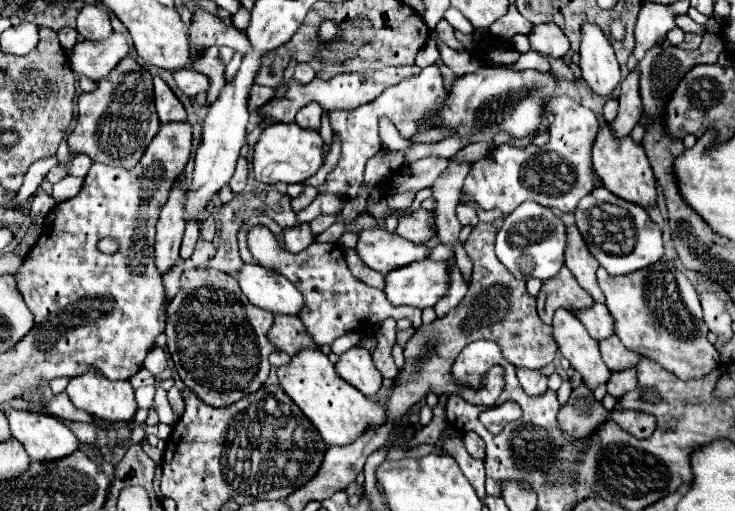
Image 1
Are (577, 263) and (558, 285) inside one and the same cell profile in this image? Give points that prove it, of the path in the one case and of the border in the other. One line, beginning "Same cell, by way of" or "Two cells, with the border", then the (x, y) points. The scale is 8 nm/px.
Two cells, with the border (564, 267), (567, 267), (573, 273), (574, 279), (577, 280), (583, 290), (586, 290), (591, 295), (594, 302)

